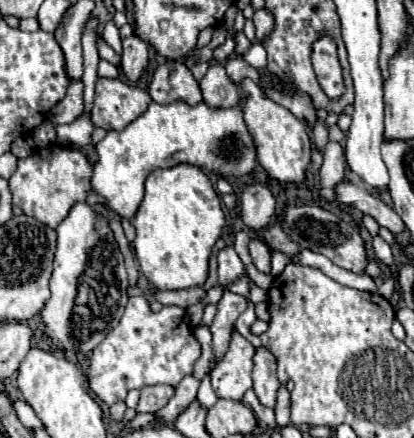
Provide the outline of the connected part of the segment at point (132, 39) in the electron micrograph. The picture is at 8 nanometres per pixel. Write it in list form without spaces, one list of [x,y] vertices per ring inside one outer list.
[[[136,35],[126,37],[122,43],[124,43],[124,53],[120,69],[128,77],[128,81],[136,83],[148,65],[148,45]]]

